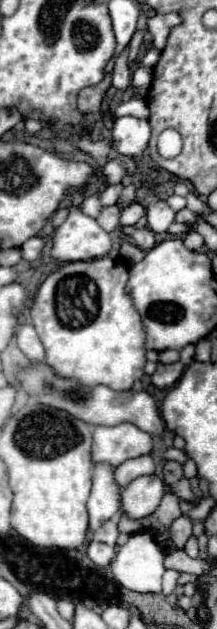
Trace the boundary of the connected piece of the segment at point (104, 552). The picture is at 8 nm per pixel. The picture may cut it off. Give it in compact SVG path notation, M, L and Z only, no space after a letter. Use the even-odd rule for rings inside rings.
M90 543L88 545L88 557L94 561L94 563L98 563L98 567L108 567L110 565L110 561L114 559L114 555L116 555L116 547L110 547L110 545L106 545L106 543Z

